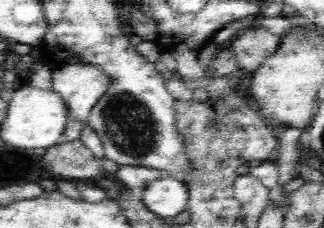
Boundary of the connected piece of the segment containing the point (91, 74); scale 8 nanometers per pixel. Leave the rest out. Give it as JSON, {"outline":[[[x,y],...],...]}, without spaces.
{"outline":[[[73,63],[53,69],[51,89],[63,98],[68,116],[83,119],[107,94],[111,75],[105,69],[87,63]]]}

